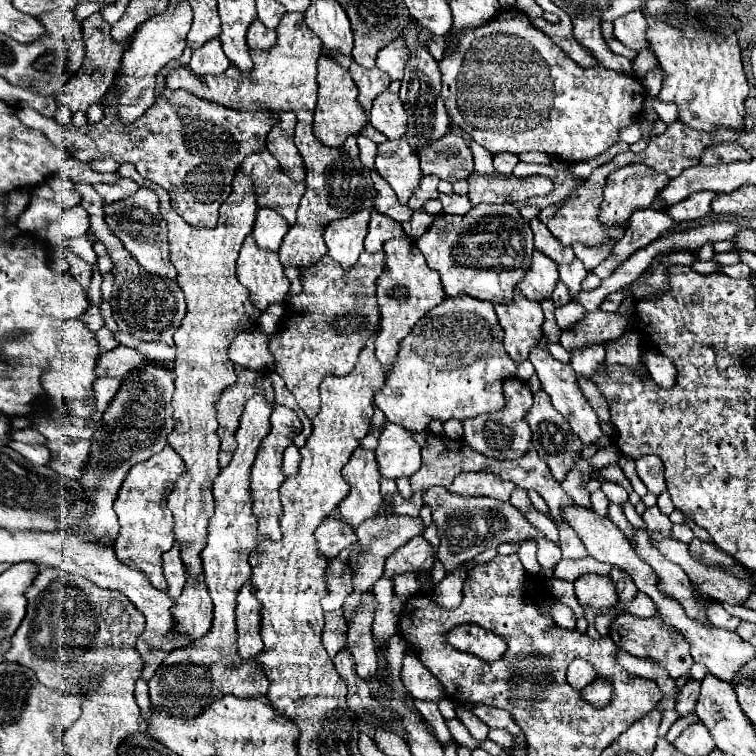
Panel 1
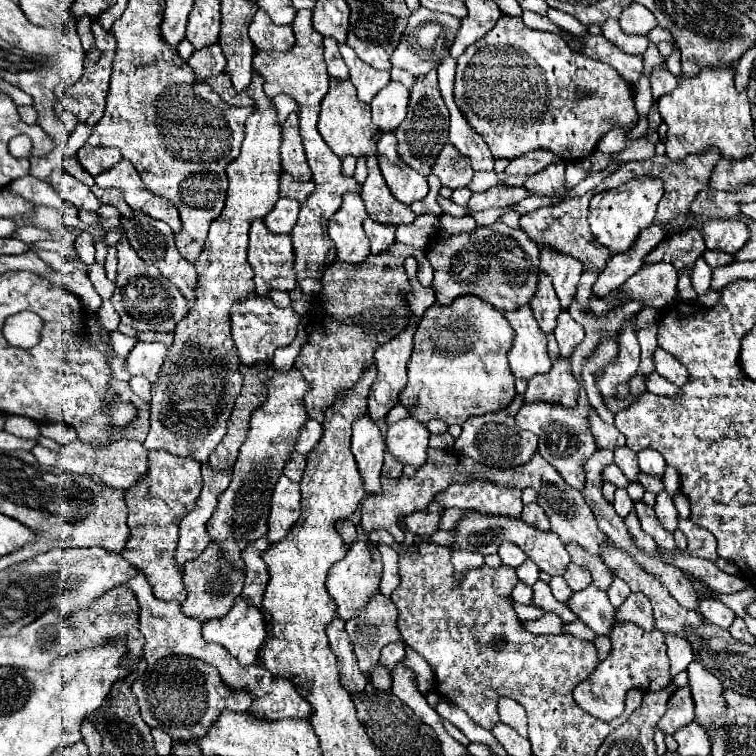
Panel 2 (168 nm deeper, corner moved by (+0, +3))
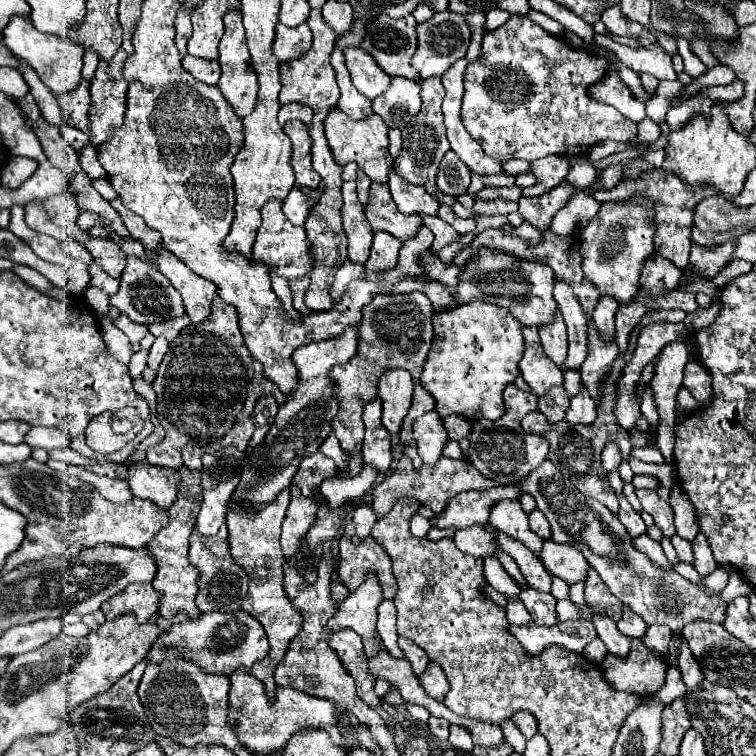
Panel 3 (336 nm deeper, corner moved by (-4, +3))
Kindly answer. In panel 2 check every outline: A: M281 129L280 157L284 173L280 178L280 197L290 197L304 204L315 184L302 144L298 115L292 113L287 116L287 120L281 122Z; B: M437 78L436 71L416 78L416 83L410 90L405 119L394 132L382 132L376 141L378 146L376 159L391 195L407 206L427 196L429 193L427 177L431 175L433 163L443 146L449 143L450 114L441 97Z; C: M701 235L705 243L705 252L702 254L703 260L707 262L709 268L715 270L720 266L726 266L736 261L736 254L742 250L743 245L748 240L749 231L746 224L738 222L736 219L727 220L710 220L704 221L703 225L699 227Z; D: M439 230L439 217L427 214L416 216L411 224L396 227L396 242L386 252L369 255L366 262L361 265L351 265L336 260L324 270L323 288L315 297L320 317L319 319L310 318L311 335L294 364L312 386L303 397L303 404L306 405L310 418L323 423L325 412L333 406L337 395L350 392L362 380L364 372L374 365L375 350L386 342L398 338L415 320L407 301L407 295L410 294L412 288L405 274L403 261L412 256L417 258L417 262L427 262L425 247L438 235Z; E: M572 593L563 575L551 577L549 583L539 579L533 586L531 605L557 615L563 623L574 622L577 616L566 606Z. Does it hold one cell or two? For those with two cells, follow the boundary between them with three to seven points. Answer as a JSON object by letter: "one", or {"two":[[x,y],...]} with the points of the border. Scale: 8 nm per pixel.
{"A":{"two":[[284,173],[288,173],[299,181],[311,181]]},"B":{"two":[[394,132],[395,147],[399,160],[405,166],[426,177]]},"C":{"two":[[705,249],[725,251],[734,256]]},"D":{"two":[[396,241],[410,245],[424,248]]},"E":{"two":[[548,583],[551,593],[565,604]]}}

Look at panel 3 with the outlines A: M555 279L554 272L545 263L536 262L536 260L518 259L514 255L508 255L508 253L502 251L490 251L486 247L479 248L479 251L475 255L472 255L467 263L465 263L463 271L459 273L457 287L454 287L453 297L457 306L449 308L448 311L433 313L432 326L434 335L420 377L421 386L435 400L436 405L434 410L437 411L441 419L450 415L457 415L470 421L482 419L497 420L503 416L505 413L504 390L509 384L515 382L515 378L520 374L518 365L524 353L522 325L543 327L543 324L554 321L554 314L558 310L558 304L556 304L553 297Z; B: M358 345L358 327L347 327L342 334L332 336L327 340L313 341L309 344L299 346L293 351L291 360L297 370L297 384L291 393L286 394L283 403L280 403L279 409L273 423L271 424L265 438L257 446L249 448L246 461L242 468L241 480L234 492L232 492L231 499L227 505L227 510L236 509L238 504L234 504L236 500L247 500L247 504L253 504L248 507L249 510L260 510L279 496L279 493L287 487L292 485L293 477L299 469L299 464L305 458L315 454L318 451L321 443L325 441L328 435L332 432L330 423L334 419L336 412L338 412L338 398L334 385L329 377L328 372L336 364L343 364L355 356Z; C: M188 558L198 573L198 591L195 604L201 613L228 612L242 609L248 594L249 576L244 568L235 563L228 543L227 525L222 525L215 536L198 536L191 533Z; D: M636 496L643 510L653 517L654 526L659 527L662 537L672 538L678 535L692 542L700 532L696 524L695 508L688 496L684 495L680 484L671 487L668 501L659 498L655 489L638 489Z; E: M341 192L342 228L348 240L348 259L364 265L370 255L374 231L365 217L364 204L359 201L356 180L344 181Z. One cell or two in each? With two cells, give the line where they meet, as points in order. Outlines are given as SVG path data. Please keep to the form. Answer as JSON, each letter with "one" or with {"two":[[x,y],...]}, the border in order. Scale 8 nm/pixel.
{"A":{"two":[[457,306],[473,299],[482,299],[504,307],[521,325]]},"B":"one","C":"one","D":{"two":[[668,501],[672,511],[672,522],[676,534]]},"E":"one"}

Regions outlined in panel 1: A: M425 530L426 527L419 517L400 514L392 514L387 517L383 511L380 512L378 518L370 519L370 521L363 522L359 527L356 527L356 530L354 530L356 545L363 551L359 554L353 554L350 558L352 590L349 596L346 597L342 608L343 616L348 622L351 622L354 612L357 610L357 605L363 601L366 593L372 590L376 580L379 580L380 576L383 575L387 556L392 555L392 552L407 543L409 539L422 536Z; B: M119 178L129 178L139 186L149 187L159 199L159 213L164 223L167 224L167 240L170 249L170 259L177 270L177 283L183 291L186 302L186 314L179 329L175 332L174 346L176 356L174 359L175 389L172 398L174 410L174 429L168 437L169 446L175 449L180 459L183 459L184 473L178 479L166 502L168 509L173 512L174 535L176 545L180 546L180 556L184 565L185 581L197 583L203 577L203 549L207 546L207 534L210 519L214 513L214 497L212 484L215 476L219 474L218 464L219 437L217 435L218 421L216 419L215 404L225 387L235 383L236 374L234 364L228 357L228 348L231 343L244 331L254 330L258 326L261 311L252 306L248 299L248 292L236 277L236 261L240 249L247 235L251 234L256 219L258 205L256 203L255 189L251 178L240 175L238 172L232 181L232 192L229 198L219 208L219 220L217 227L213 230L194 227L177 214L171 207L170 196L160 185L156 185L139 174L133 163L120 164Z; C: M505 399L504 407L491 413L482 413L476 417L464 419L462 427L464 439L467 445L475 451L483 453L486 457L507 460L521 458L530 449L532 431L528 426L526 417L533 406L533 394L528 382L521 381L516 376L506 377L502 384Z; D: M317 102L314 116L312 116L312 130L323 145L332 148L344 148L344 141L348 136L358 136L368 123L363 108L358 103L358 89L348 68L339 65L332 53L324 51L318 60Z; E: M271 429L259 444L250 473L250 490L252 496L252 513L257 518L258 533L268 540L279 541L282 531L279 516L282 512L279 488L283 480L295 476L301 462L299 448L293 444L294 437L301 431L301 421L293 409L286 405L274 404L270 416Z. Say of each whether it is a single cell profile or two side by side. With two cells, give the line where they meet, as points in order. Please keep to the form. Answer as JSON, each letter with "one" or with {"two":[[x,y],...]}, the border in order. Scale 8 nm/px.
{"A":"one","B":"one","C":"one","D":"one","E":{"two":[[292,444],[283,451],[281,460],[281,471],[286,477]]}}

